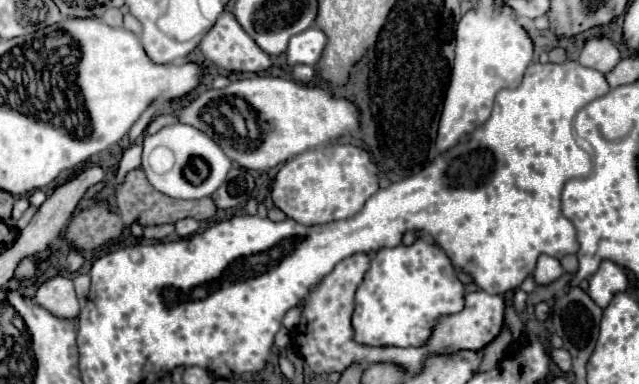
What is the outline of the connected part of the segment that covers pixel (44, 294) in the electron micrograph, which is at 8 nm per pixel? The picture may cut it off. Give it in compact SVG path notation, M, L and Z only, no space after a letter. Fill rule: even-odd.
M54 276L54 278L48 278L46 282L42 282L36 290L34 300L42 308L46 308L48 312L52 312L54 316L60 316L60 318L72 320L80 312L78 298L74 294L74 284L66 276Z

